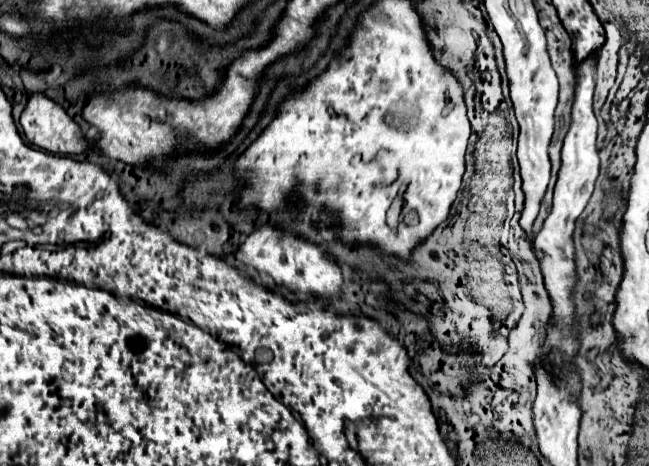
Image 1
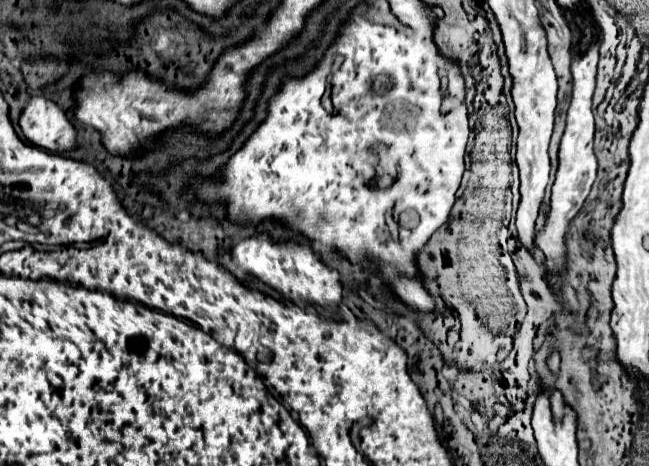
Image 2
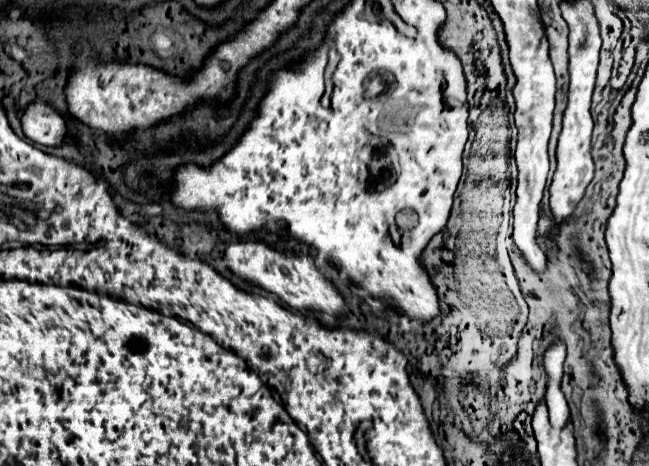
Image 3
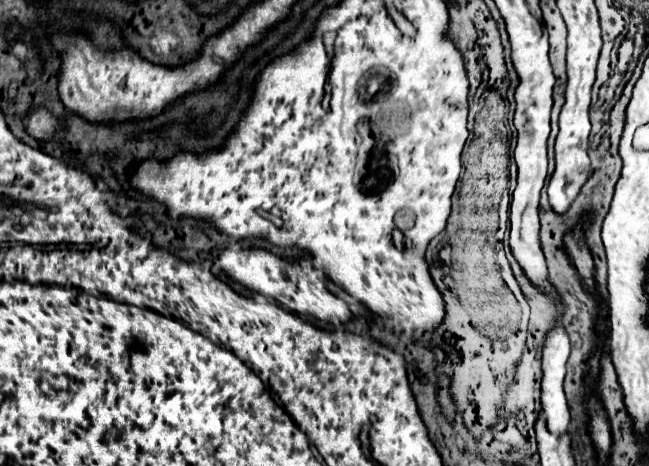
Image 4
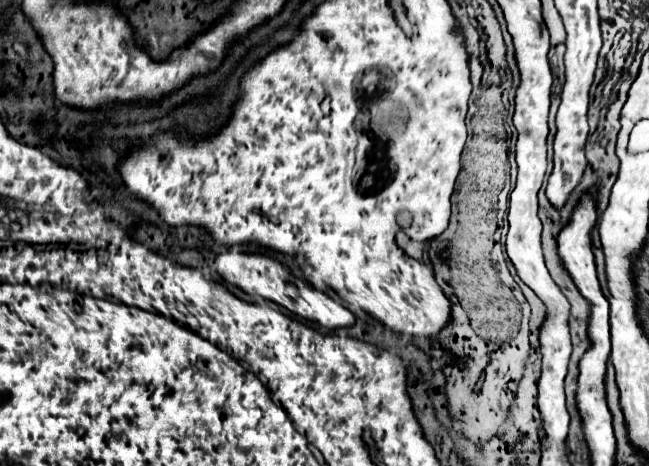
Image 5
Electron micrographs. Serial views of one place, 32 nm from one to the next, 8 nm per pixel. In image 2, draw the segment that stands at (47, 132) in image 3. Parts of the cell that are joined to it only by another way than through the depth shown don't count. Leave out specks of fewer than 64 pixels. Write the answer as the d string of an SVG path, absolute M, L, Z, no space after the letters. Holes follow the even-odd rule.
M34 96L28 102L20 116L20 128L24 136L36 146L56 152L76 148L74 126L54 102L42 96Z

